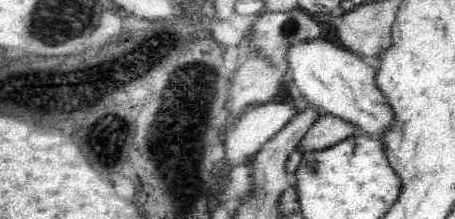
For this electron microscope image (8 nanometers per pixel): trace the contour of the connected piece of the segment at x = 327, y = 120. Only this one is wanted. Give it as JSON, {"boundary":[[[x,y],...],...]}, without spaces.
{"boundary":[[[319,111],[318,119],[309,126],[299,143],[300,150],[302,153],[310,150],[323,150],[354,135],[374,138],[374,134],[364,132],[360,126],[351,125],[340,117]]]}

